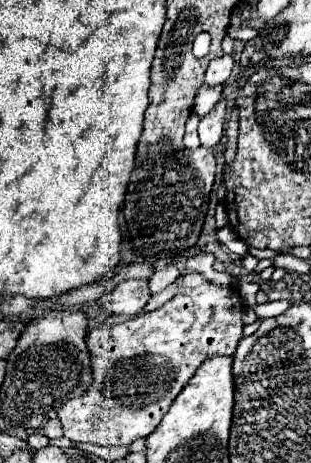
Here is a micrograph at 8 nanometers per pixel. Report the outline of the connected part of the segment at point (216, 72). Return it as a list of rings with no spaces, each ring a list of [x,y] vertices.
[[[221,56],[215,58],[205,74],[205,84],[217,86],[217,84],[225,84],[225,80],[231,76],[231,68],[233,68],[233,58],[231,56]]]

